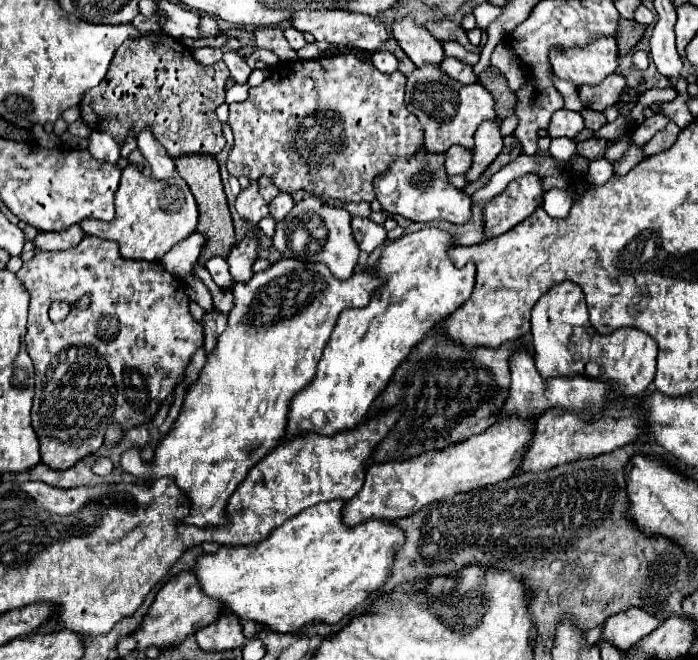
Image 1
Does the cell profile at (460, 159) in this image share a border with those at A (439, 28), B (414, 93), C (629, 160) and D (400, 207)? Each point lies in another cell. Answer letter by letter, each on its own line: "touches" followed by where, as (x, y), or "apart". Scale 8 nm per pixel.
A: apart
B: touches (457, 145)
C: apart
D: touches (443, 166)

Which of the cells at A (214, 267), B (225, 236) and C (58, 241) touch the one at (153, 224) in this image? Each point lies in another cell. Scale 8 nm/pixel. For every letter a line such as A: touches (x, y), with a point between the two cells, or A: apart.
A: apart
B: touches (193, 197)
C: touches (81, 229)

